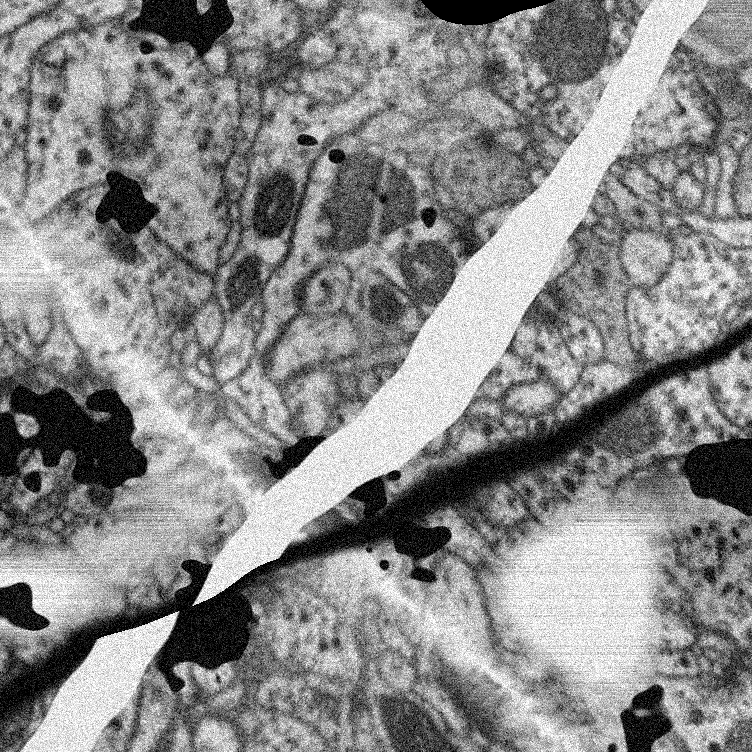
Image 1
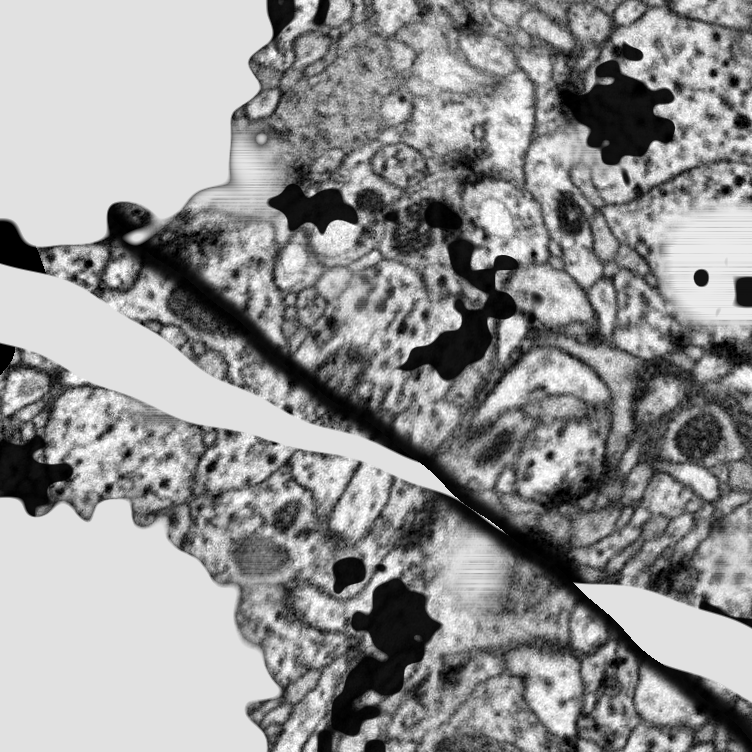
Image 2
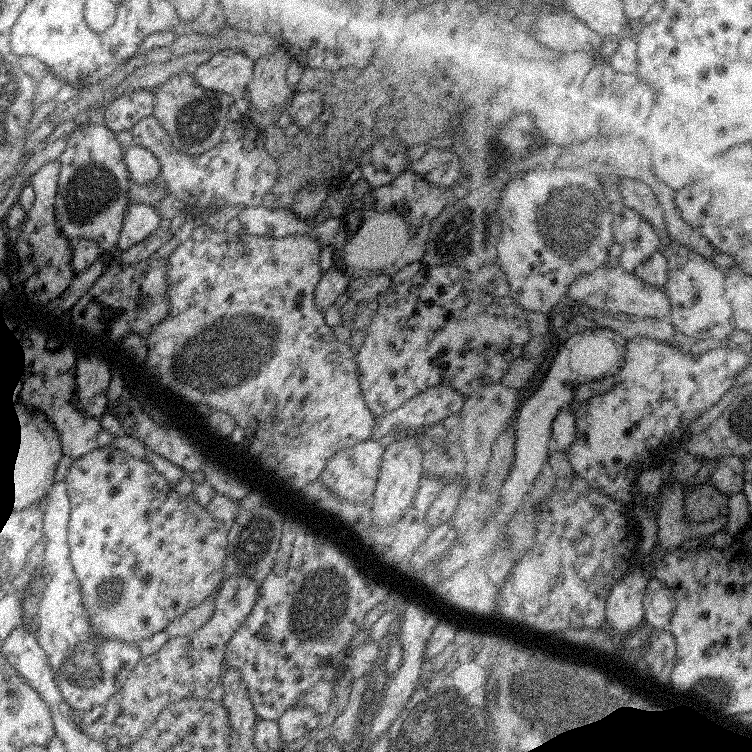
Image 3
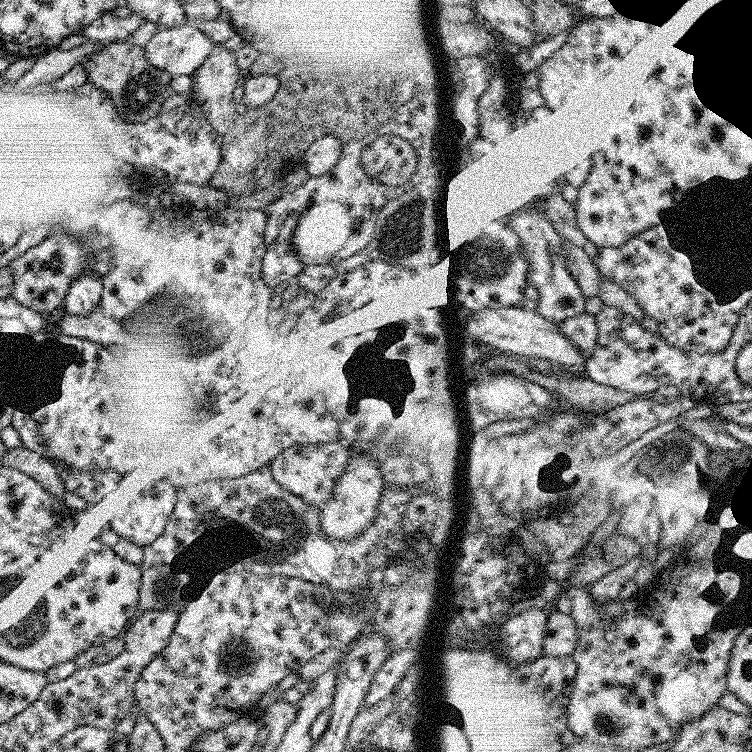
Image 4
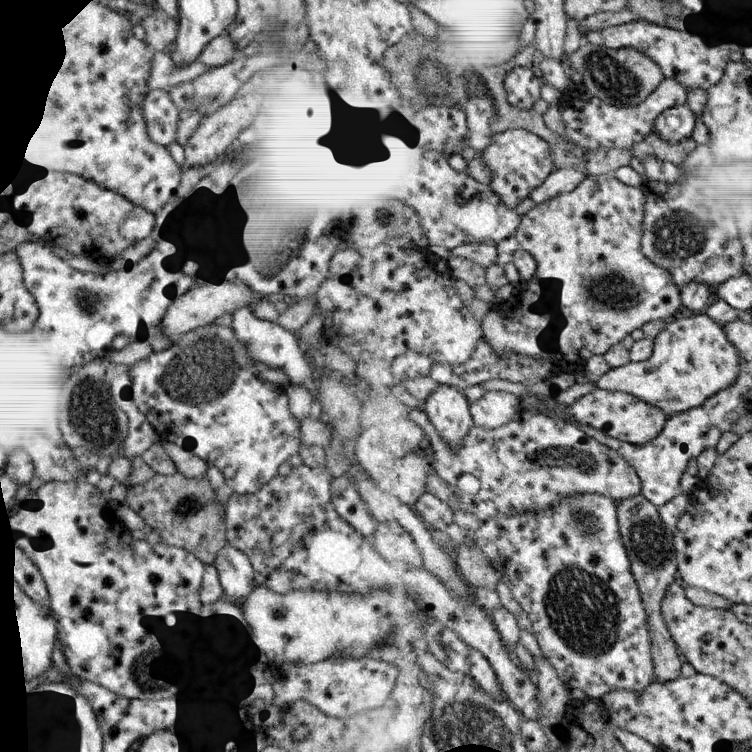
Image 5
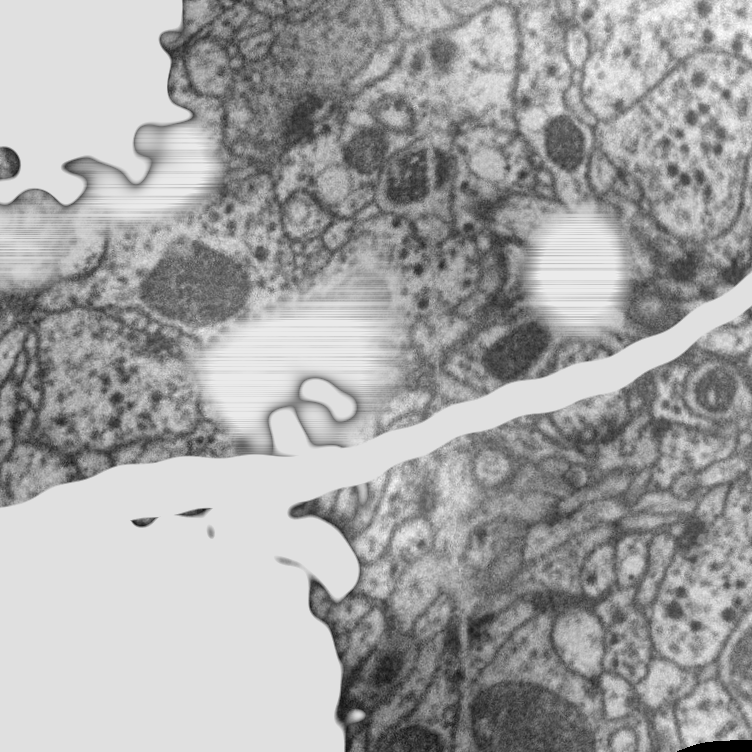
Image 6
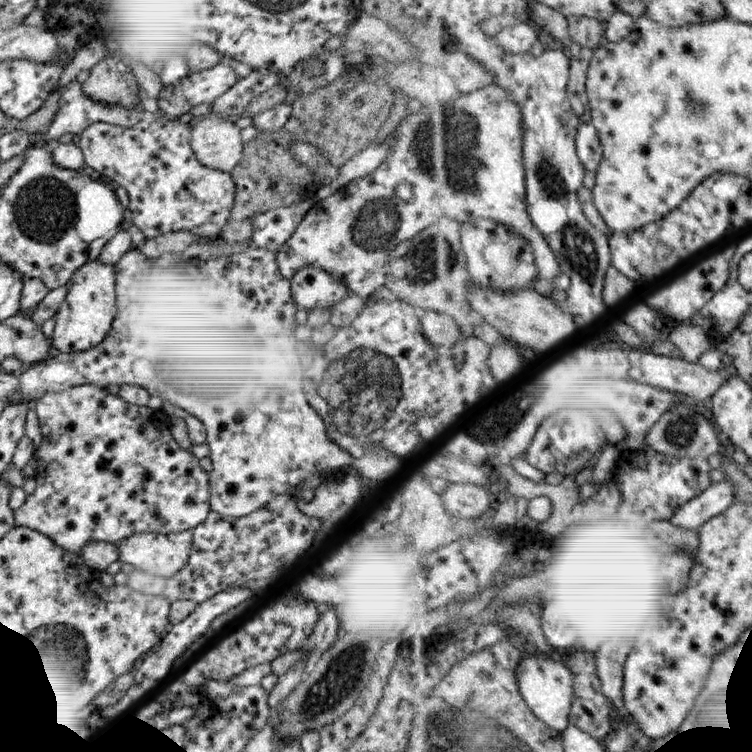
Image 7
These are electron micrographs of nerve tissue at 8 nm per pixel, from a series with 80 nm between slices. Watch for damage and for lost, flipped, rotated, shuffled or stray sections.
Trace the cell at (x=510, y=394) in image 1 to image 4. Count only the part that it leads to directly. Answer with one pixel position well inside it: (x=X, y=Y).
(x=279, y=266)

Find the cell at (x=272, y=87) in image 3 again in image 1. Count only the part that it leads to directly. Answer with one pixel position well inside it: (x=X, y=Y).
(x=644, y=254)

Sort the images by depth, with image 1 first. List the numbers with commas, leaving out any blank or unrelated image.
1, 7, 6, 2, 4, 3, 5

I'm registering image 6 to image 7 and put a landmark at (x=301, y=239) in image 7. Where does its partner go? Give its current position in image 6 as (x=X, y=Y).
(x=294, y=167)

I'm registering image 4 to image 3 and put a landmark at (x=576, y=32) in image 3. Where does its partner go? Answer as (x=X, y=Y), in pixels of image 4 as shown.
(x=490, y=42)

